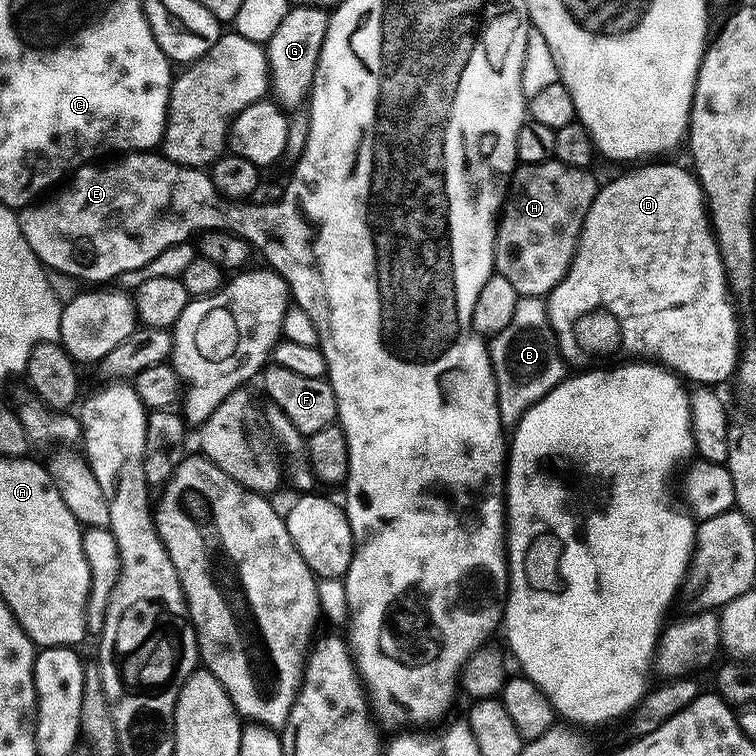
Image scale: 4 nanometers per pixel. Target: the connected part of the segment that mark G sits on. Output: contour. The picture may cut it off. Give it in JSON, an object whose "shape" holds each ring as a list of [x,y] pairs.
{"shape":[[[289,7],[286,18],[282,18],[282,26],[278,26],[278,30],[274,30],[274,34],[268,39],[266,45],[268,66],[274,66],[274,78],[276,78],[270,85],[270,92],[275,103],[285,110],[296,108],[303,100],[305,103],[309,99],[322,42],[326,38],[328,18],[329,13],[323,8]]]}

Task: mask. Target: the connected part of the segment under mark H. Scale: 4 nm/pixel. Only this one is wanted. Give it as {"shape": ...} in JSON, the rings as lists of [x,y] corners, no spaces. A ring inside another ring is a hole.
{"shape":[[[558,159],[541,164],[520,164],[512,173],[508,195],[502,205],[496,226],[496,250],[494,253],[495,271],[524,298],[544,298],[547,292],[559,289],[572,255],[576,252],[576,242],[584,225],[586,214],[594,202],[598,183],[588,168],[566,166]]]}

